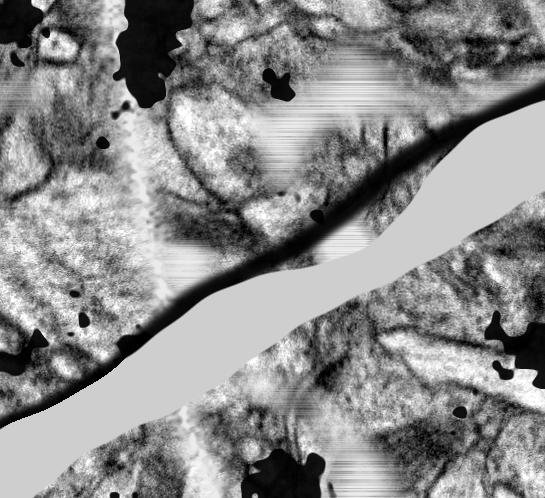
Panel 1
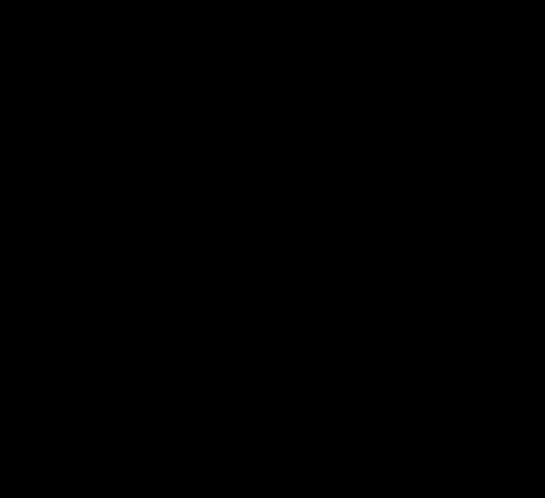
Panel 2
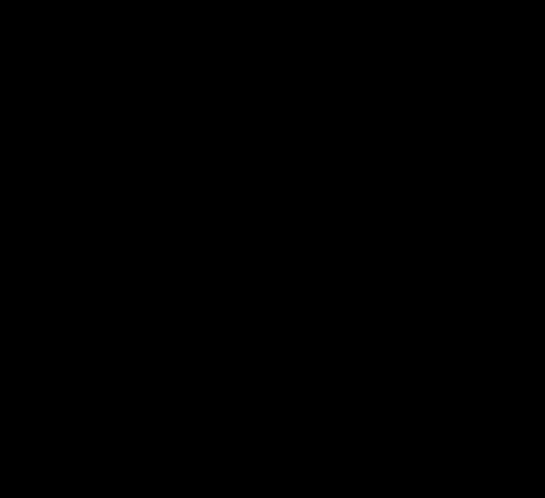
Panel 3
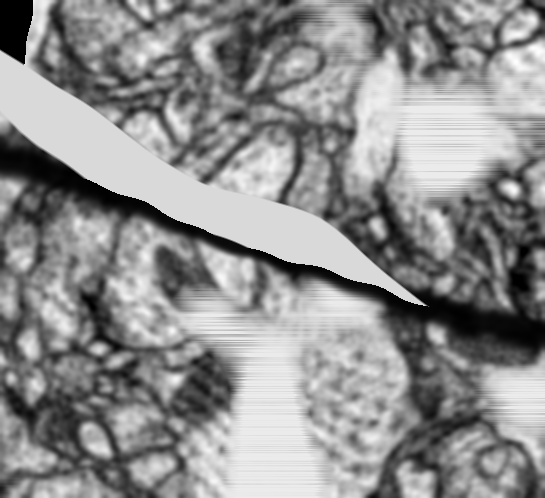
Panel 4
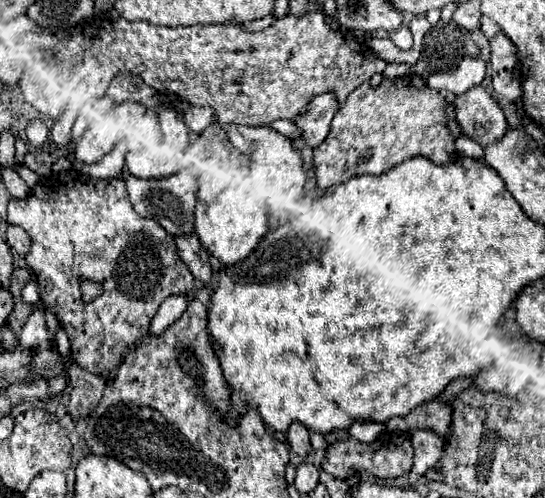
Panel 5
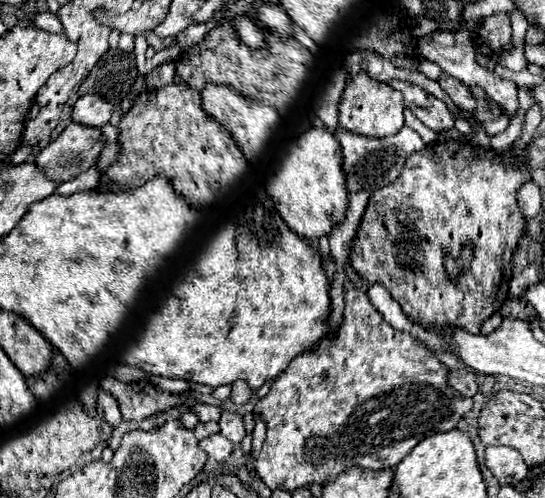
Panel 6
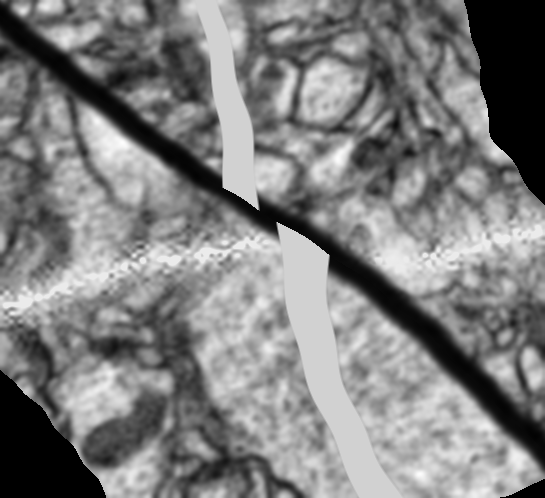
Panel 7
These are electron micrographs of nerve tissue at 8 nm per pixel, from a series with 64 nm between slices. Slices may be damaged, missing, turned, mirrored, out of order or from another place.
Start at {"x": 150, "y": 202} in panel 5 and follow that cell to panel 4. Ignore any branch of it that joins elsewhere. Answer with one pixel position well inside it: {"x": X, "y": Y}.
{"x": 183, "y": 106}

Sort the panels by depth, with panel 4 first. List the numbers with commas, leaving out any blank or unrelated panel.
4, 7, 1, 6, 5

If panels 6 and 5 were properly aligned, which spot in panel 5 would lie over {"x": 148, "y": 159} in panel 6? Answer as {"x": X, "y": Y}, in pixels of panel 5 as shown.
{"x": 411, "y": 134}

